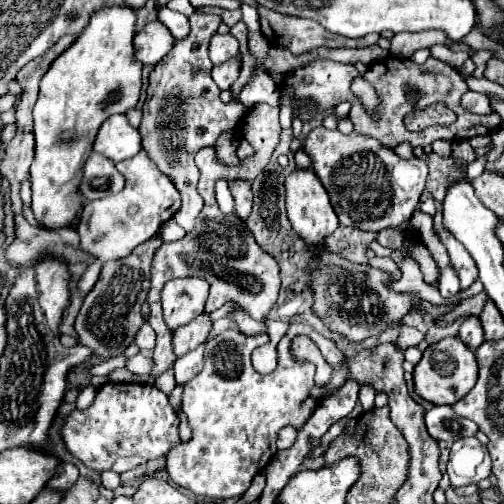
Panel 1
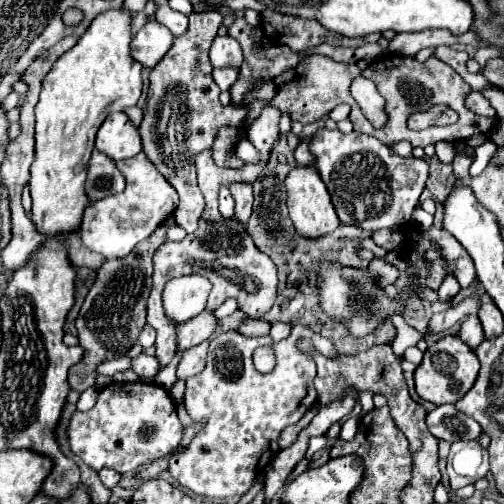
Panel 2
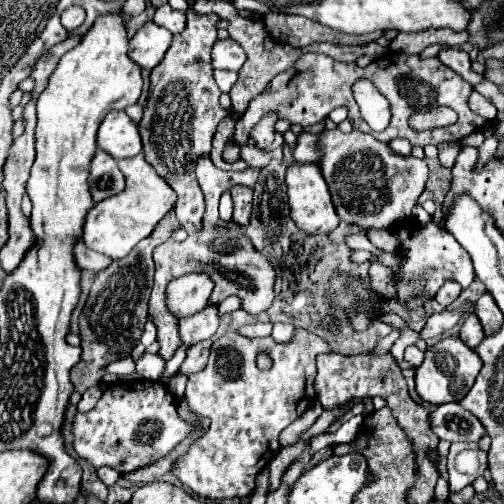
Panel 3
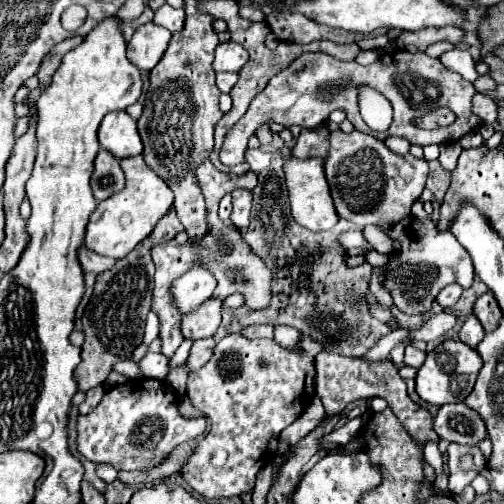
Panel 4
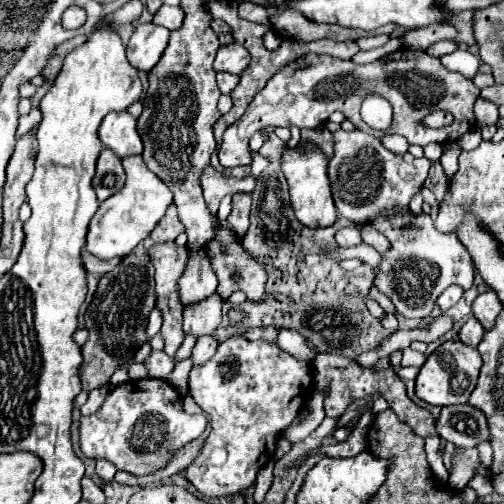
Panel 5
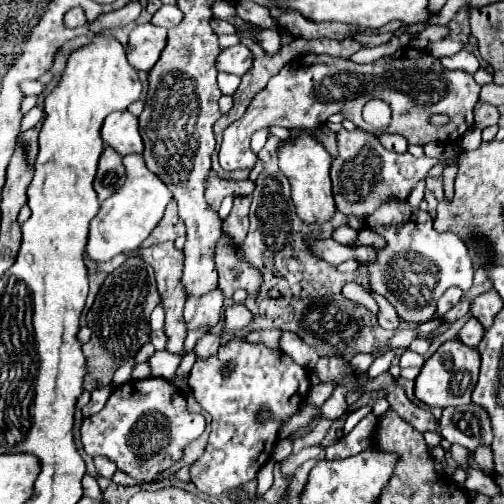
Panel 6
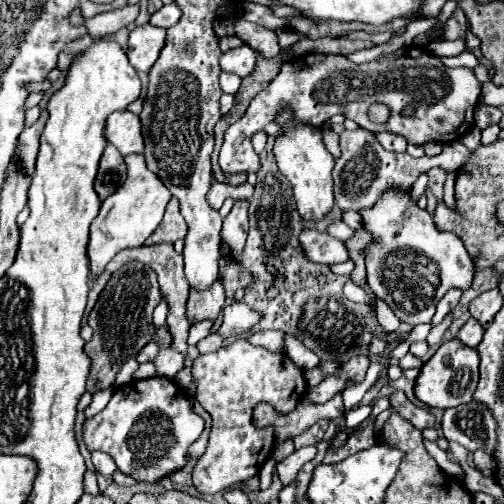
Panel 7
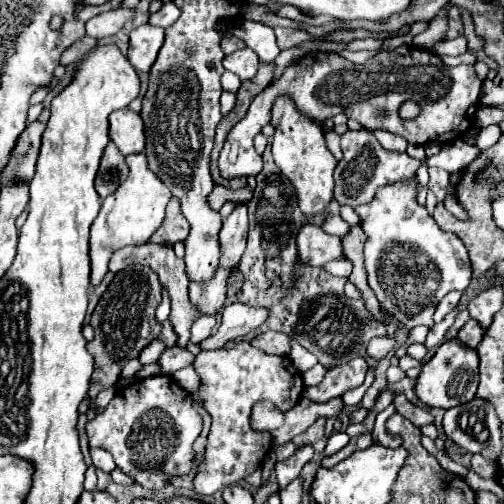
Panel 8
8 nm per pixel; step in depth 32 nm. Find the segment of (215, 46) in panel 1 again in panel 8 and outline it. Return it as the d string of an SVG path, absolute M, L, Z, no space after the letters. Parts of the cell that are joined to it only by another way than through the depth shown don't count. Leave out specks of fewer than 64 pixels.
M242 48L242 50L236 50L234 54L228 54L224 56L222 60L222 66L234 74L240 76L240 80L248 80L256 74L256 68L258 68L258 56L254 50L250 48Z

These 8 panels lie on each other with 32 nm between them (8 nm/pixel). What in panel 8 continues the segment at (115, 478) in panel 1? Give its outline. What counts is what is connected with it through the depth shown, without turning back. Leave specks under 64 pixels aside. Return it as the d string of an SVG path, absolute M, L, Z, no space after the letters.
M96 448L96 450L90 450L90 454L92 454L92 464L94 464L98 470L110 474L110 472L116 468L110 452L104 452L102 448Z

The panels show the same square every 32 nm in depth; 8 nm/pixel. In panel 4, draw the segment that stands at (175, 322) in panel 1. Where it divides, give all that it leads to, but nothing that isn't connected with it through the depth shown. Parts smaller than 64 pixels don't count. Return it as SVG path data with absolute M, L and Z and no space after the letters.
M192 268L184 276L176 278L176 282L172 282L172 304L184 316L188 312L198 310L212 296L214 288L216 280L212 274L208 274L204 268Z

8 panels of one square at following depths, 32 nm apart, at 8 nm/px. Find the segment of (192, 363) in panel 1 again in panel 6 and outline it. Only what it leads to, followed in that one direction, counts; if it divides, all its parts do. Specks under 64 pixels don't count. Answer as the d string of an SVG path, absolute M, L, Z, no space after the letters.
M206 334L194 346L194 354L196 354L198 360L206 360L206 358L210 358L218 350L218 346L220 346L220 338L214 336L214 334Z

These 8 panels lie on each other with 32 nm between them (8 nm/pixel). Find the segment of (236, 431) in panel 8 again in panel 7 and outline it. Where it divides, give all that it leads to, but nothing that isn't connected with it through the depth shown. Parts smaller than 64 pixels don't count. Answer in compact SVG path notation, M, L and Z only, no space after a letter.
M234 340L230 346L226 346L226 348L222 346L214 354L198 356L194 360L194 364L192 364L192 382L196 386L194 398L212 416L212 430L210 430L208 448L198 458L196 466L192 468L192 480L194 480L194 486L196 486L196 490L200 494L226 492L226 490L232 490L232 488L244 484L252 476L256 476L256 472L260 470L260 466L272 454L276 436L274 436L274 428L272 426L266 426L266 428L256 428L254 426L254 422L252 422L254 408L260 402L266 402L278 414L286 416L288 412L292 412L296 408L296 404L304 398L304 394L308 390L306 388L304 370L300 370L286 354L282 354L282 352L270 352L270 350L262 348L262 346L252 346L248 340Z

